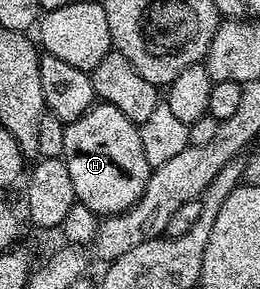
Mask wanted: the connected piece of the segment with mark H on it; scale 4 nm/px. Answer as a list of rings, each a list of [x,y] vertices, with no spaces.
[[[101,102],[92,105],[85,114],[77,117],[77,121],[66,124],[65,149],[61,158],[69,169],[69,177],[73,180],[73,193],[76,200],[100,217],[129,210],[141,197],[153,170],[145,157],[137,124],[129,121],[129,117],[121,113],[121,109],[113,109],[113,105]]]

